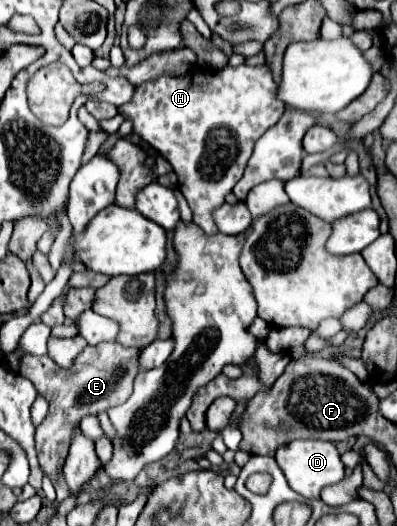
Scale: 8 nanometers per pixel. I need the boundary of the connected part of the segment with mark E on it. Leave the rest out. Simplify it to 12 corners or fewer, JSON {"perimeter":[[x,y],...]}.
{"perimeter":[[86,346],[72,370],[24,354],[20,374],[50,404],[36,428],[58,482],[76,424],[132,394],[140,350]]}

